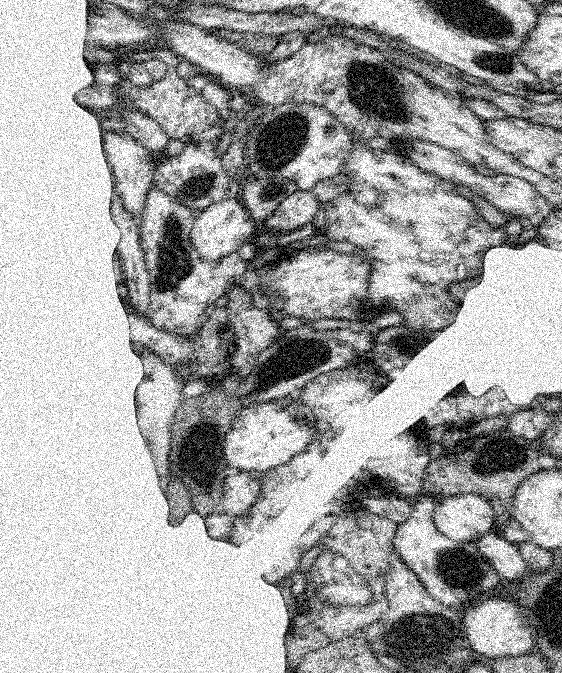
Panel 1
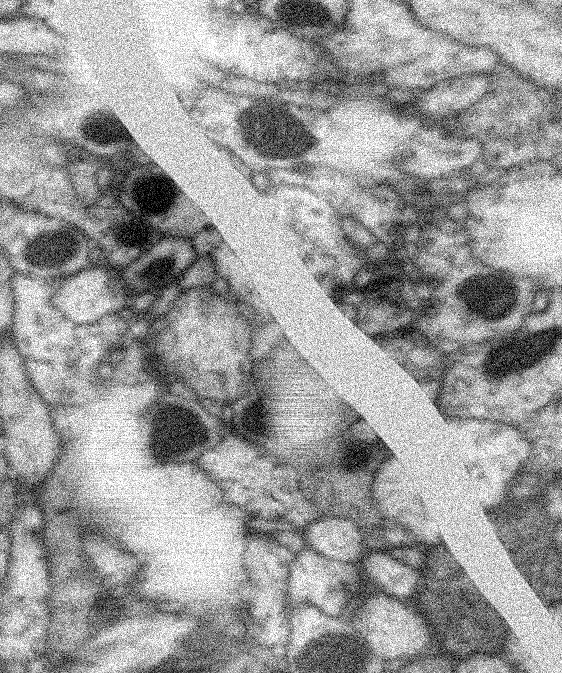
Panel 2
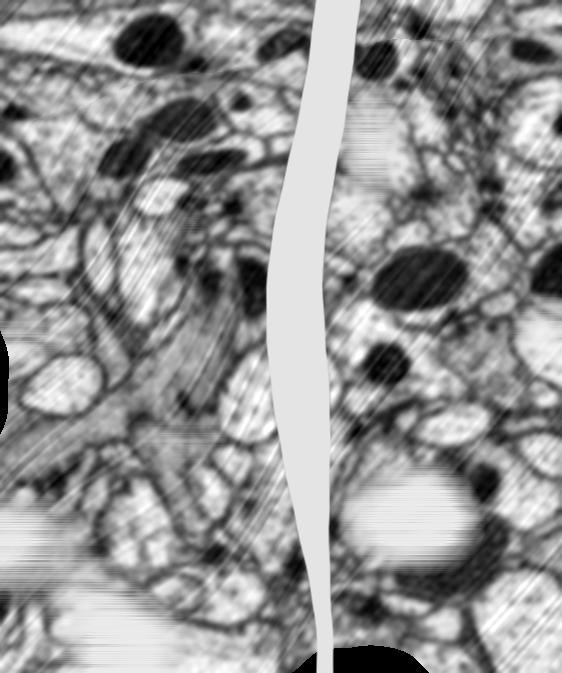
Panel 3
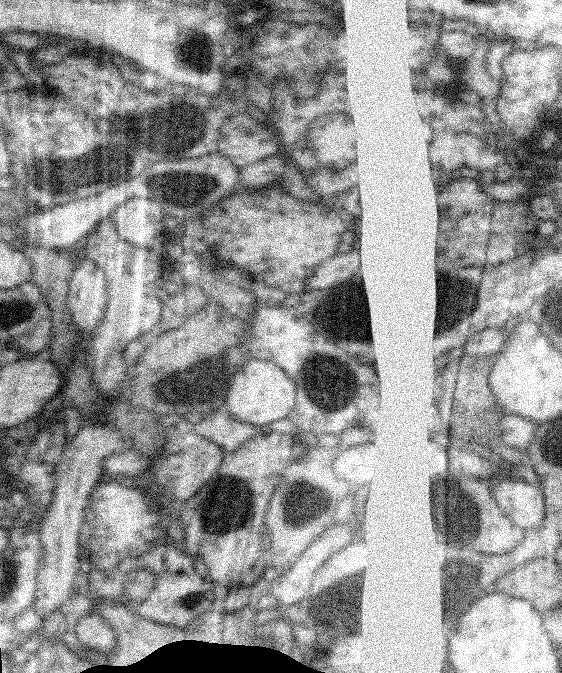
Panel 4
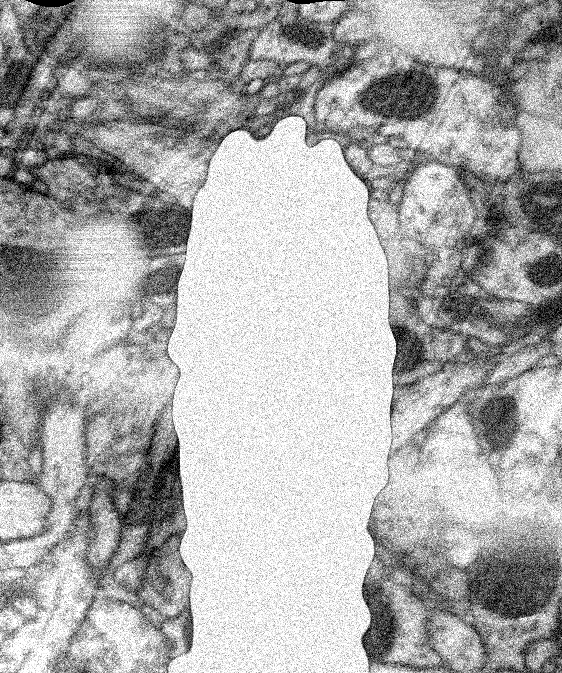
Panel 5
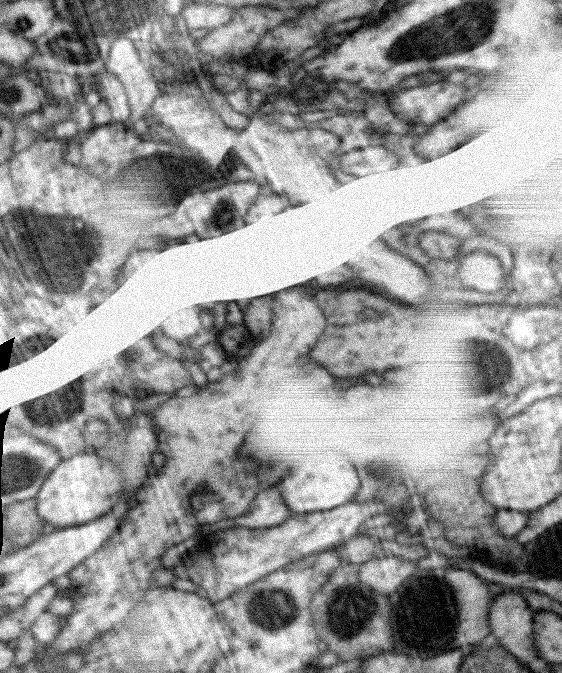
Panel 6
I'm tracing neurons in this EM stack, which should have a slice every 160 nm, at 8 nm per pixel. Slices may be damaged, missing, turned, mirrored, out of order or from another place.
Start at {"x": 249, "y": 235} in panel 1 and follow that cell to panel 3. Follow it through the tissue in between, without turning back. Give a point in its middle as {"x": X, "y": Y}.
{"x": 159, "y": 196}

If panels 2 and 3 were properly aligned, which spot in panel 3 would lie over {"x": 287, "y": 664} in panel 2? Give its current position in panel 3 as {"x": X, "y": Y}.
{"x": 395, "y": 574}

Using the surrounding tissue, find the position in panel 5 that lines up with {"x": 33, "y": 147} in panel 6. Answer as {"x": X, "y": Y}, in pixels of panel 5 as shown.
{"x": 0, "y": 178}

